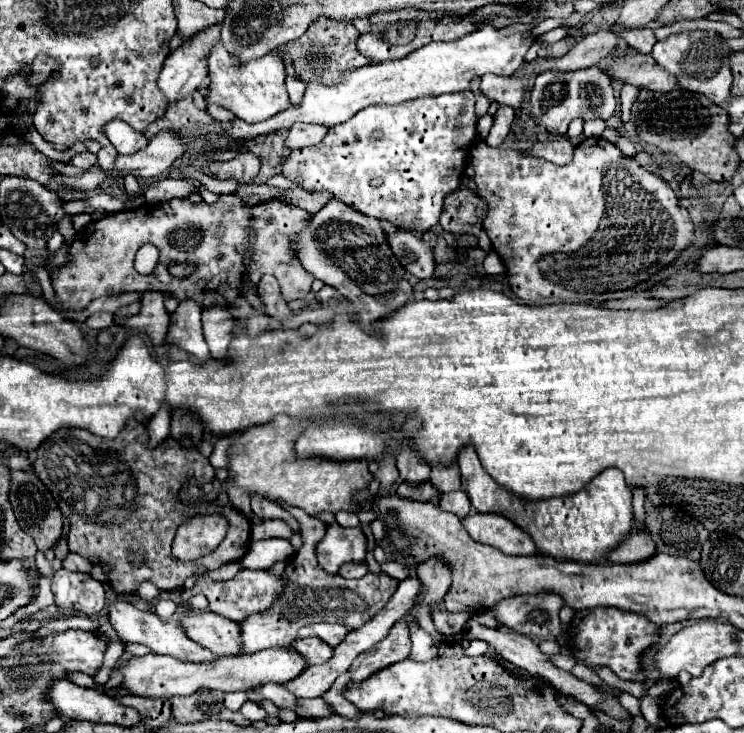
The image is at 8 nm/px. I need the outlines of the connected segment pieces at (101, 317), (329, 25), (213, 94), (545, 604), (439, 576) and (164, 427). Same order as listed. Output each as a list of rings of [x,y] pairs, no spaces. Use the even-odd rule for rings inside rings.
[[[96,312],[96,314],[88,316],[84,324],[86,324],[88,328],[94,328],[94,330],[104,330],[104,328],[112,326],[112,314],[106,314],[106,312]]]
[[[322,16],[322,20],[314,20],[314,24],[310,24],[310,28],[304,32],[302,38],[286,44],[286,54],[290,56],[296,76],[300,80],[304,80],[306,84],[310,82],[318,82],[318,84],[334,84],[334,80],[338,80],[338,76],[342,76],[342,72],[350,70],[350,68],[360,68],[366,64],[372,64],[370,60],[366,60],[366,56],[362,56],[356,48],[356,38],[358,32],[352,24],[346,22],[338,22],[338,20],[326,20],[326,16]]]
[[[218,42],[212,50],[212,54],[206,58],[210,66],[210,98],[208,104],[220,104],[234,112],[238,118],[246,120],[248,124],[268,120],[270,116],[286,110],[290,106],[290,98],[284,86],[284,62],[278,58],[278,54],[266,54],[264,58],[258,58],[254,62],[234,66],[234,58],[224,50],[222,42]]]
[[[554,592],[542,594],[518,594],[498,602],[492,612],[500,626],[516,630],[530,638],[556,638],[562,634],[558,612],[562,608],[562,596]]]
[[[426,560],[426,564],[418,566],[418,578],[422,580],[422,598],[416,606],[438,608],[452,584],[450,568],[442,560]]]
[[[162,408],[162,412],[158,412],[158,416],[150,418],[148,432],[150,432],[150,438],[152,438],[154,446],[170,434],[170,412],[166,412],[166,408]]]

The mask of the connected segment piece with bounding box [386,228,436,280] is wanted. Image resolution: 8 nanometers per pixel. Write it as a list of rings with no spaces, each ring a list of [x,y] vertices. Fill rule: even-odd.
[[[396,228],[394,232],[386,234],[386,238],[390,240],[390,248],[394,256],[398,256],[398,262],[412,276],[424,280],[434,274],[434,268],[436,268],[434,252],[428,246],[428,242],[418,238],[414,232],[402,230],[402,228]]]

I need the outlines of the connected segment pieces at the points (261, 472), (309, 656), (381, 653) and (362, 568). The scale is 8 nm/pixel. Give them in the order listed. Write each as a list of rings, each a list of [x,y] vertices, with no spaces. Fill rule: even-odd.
[[[276,416],[270,424],[262,428],[250,428],[248,432],[236,436],[230,452],[230,476],[234,484],[244,486],[250,494],[262,494],[268,500],[284,500],[292,506],[306,510],[308,514],[352,510],[358,506],[352,494],[364,490],[372,482],[372,472],[366,460],[346,460],[346,464],[330,464],[330,460],[306,458],[298,460],[294,456],[294,440],[302,432],[302,418],[290,420],[290,416]]]
[[[304,638],[304,640],[296,640],[294,648],[306,658],[306,662],[310,666],[314,664],[324,664],[326,660],[330,660],[330,656],[334,654],[334,650],[320,638]]]
[[[400,620],[390,628],[388,636],[382,642],[378,642],[374,648],[370,648],[368,652],[360,654],[354,660],[354,664],[350,668],[350,678],[354,682],[362,682],[370,674],[374,674],[382,668],[388,668],[400,660],[406,660],[410,656],[410,648],[412,648],[412,642],[410,642],[408,628]]]
[[[364,562],[362,564],[344,564],[338,570],[338,574],[342,574],[344,578],[362,578],[364,574],[368,574],[368,568]]]

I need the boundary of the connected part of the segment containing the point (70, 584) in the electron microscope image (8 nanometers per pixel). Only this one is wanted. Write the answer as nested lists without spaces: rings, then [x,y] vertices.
[[[62,568],[52,580],[52,592],[56,606],[72,608],[86,616],[94,616],[104,608],[104,586],[90,574]]]

